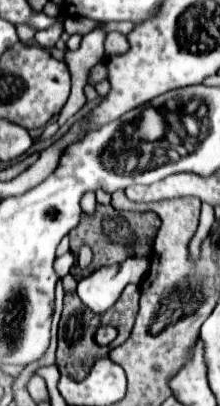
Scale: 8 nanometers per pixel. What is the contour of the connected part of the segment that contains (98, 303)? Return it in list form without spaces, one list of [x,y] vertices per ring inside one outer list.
[[[127,259],[121,265],[101,267],[77,285],[77,295],[95,313],[103,315],[111,309],[127,283],[141,283],[149,273],[149,259]]]

